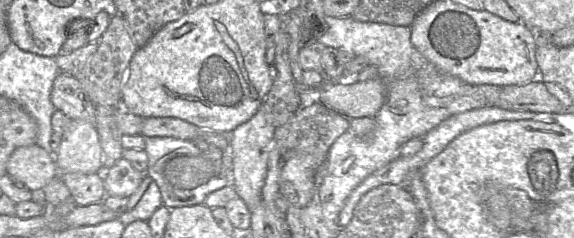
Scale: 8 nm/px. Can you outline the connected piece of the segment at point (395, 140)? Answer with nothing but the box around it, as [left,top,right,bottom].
[319,16,502,222]

